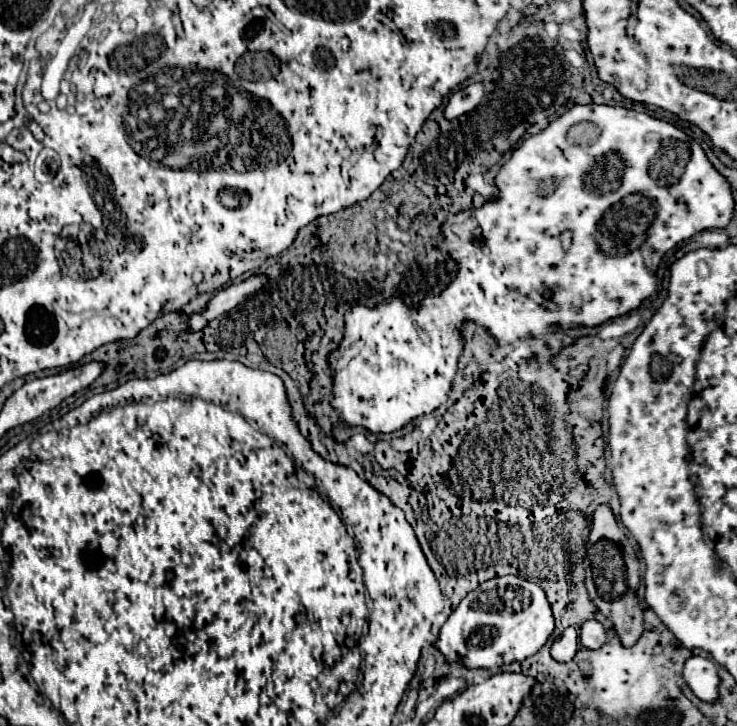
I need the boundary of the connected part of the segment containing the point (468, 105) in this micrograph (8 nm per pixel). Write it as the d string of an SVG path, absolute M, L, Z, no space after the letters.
M473 82L467 88L453 92L445 110L443 110L445 120L455 120L457 116L461 116L465 112L471 112L481 102L483 94L485 94L485 90L483 90L481 82Z

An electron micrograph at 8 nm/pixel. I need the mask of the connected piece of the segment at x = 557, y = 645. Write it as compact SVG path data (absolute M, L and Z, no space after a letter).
M567 628L563 630L563 634L553 642L551 646L551 656L557 662L569 662L577 650L581 648L579 644L579 630L577 628Z

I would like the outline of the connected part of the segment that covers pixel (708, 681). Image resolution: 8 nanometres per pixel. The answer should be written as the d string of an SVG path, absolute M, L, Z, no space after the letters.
M691 656L685 662L683 668L683 678L691 692L703 700L703 702L717 702L719 700L719 684L721 678L717 674L715 662L701 658L701 656Z

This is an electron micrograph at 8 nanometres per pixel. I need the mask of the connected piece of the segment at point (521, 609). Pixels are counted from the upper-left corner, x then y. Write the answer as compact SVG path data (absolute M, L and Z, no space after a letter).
M517 576L493 578L471 590L455 612L441 626L435 648L449 660L461 662L467 670L499 668L533 656L553 632L555 622L543 590Z

